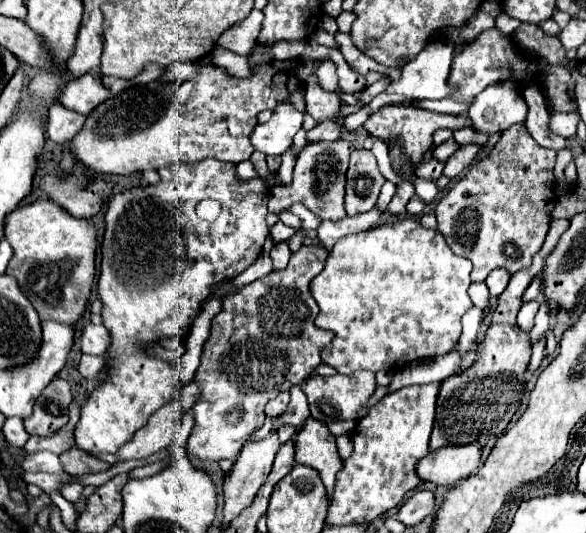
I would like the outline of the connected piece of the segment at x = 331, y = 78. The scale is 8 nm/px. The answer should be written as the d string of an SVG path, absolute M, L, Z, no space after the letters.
M323 59L319 69L317 69L317 77L323 89L327 91L337 91L339 89L339 77L337 77L337 65L333 63L333 59Z

